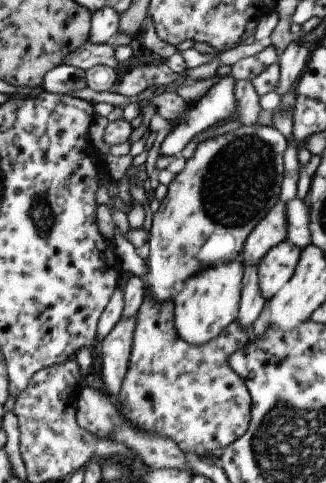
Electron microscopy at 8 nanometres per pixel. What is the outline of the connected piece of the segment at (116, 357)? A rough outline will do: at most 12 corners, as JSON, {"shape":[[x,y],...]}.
{"shape":[[137,316],[122,317],[102,341],[102,379],[118,394]]}

